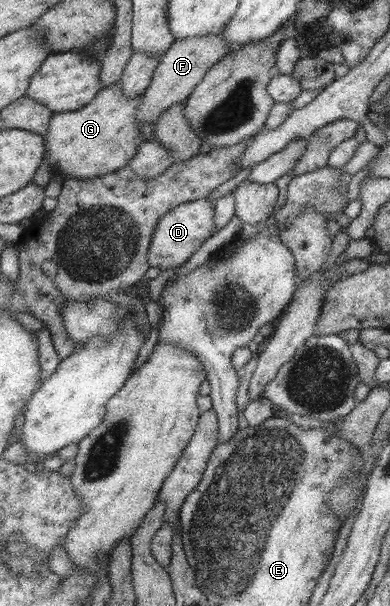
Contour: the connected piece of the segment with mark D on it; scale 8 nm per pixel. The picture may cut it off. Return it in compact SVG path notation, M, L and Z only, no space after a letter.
M206 199L180 203L160 216L154 226L150 245L148 245L148 253L146 253L148 266L164 271L166 268L179 267L184 264L191 254L200 248L206 238L216 232L213 230L212 216L213 202Z

